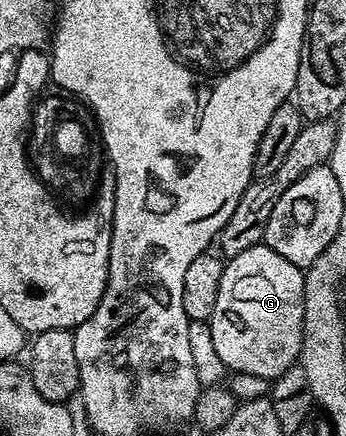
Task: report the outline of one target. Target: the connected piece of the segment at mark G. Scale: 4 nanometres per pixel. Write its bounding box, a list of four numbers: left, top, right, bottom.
[209,244,304,380]

